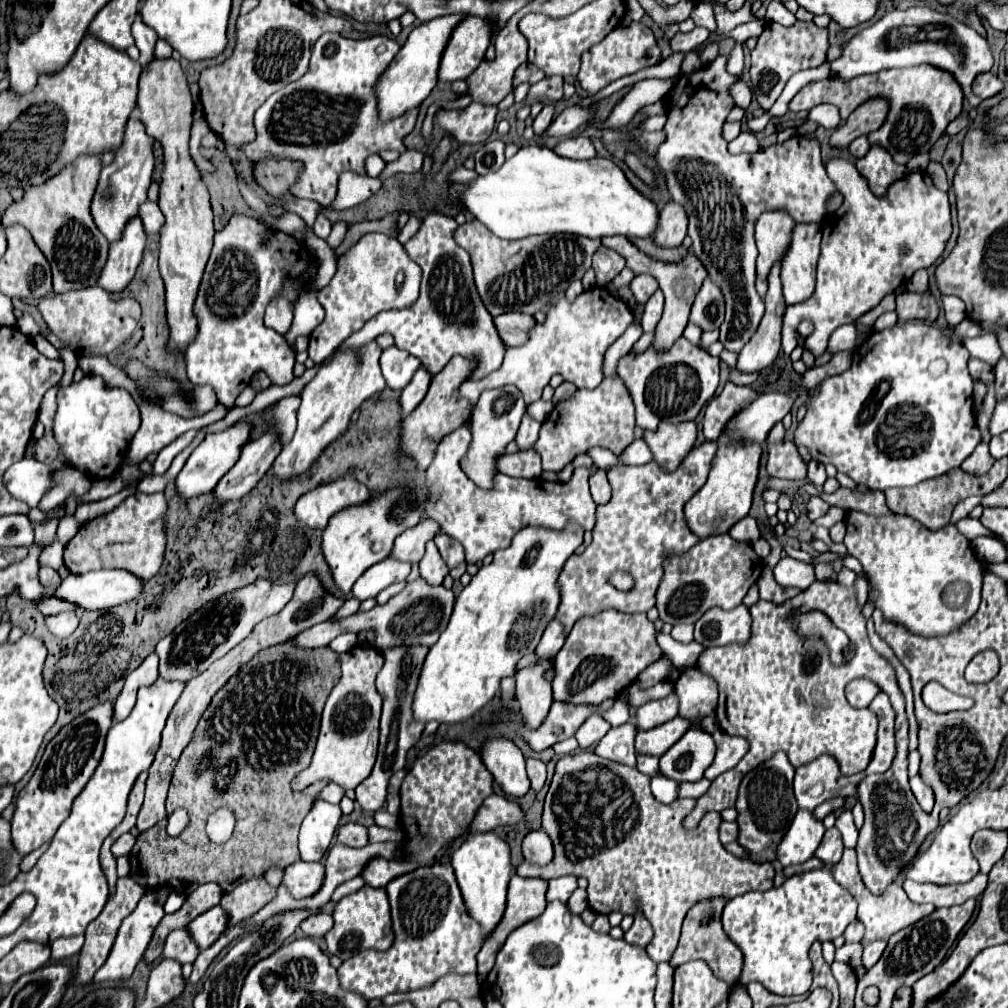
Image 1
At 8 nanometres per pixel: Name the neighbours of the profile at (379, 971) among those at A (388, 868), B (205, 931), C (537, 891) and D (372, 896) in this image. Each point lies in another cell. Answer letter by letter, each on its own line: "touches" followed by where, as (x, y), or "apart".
A: touches (399, 875)
B: apart
C: touches (477, 953)
D: touches (391, 928)

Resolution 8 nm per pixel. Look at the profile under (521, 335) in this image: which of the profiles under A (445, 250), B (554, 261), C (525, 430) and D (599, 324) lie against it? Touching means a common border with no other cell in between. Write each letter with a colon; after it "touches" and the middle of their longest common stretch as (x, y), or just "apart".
A: touches (499, 333)
B: touches (516, 311)
C: apart
D: touches (526, 340)

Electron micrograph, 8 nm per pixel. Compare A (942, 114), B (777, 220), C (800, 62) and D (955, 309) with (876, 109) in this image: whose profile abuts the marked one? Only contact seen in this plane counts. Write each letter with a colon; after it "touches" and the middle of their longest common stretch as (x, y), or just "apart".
A: touches (866, 102)
B: apart
C: apart
D: apart

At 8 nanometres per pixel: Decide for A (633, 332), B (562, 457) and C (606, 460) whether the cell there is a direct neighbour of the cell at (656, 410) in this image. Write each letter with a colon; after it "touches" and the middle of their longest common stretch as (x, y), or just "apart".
A: touches (618, 362)
B: touches (630, 397)
C: apart

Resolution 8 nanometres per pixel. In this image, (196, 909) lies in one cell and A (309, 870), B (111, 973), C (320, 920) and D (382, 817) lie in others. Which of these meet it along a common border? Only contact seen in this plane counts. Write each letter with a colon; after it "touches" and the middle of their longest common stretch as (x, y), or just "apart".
A: apart
B: touches (151, 936)
C: apart
D: apart

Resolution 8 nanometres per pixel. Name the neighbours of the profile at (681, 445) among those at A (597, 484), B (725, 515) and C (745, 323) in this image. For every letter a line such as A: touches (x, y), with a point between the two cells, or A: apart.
A: apart
B: apart
C: apart

